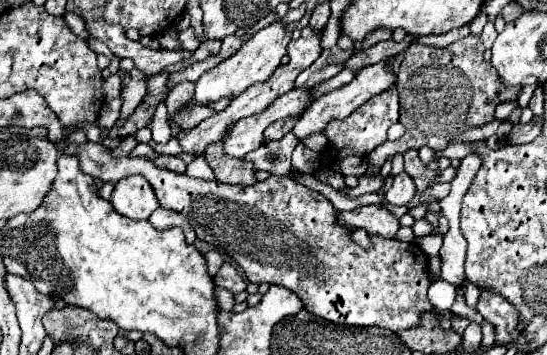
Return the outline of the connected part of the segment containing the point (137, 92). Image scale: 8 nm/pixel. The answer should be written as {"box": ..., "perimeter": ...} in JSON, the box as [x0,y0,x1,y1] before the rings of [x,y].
{"box":[109,70,147,137],"perimeter":[[[119,70],[119,76],[123,86],[124,103],[121,107],[119,121],[117,121],[115,127],[109,131],[111,137],[117,137],[119,125],[133,113],[147,93],[147,84],[144,80],[133,80],[129,72],[123,72],[121,70]]]}

